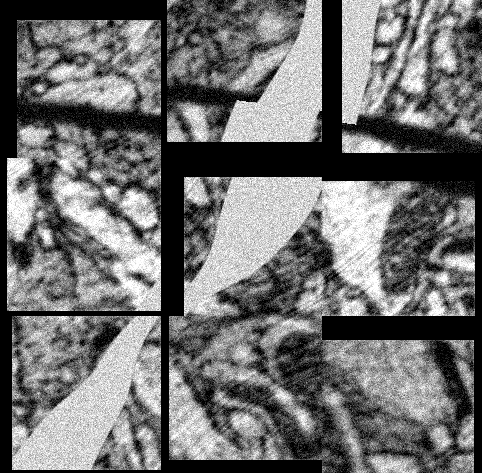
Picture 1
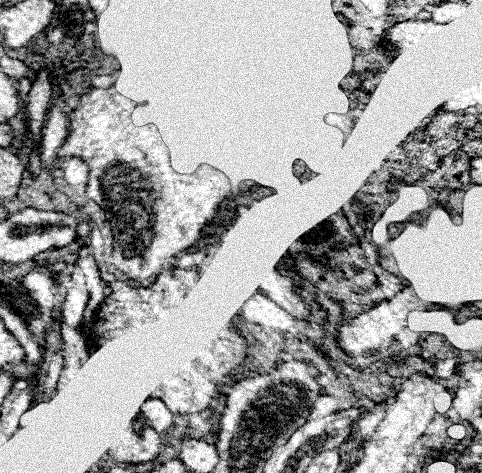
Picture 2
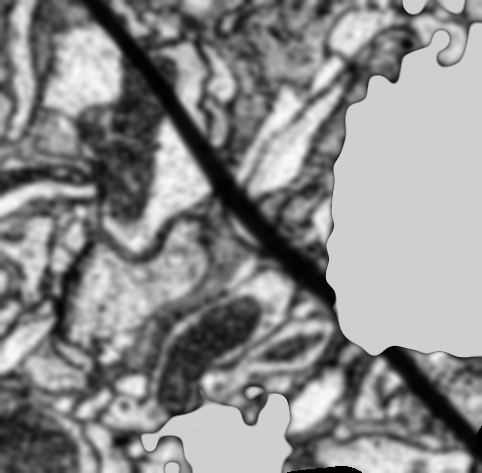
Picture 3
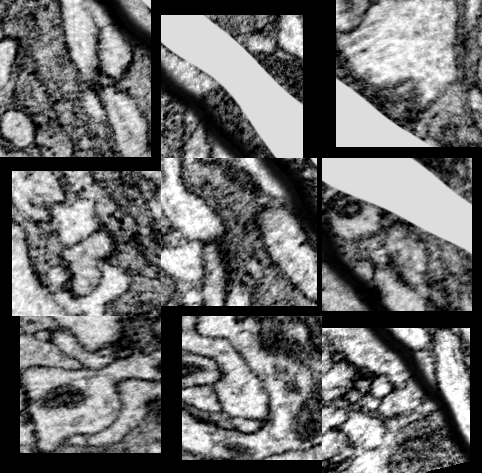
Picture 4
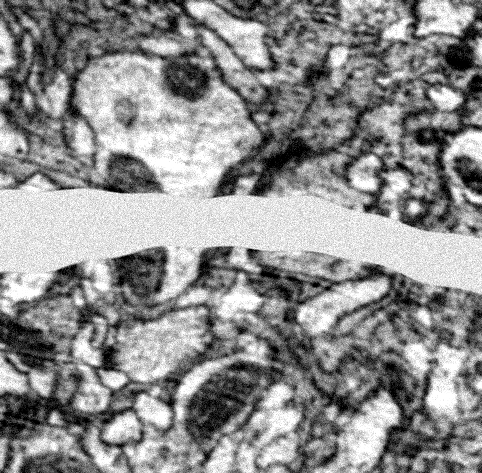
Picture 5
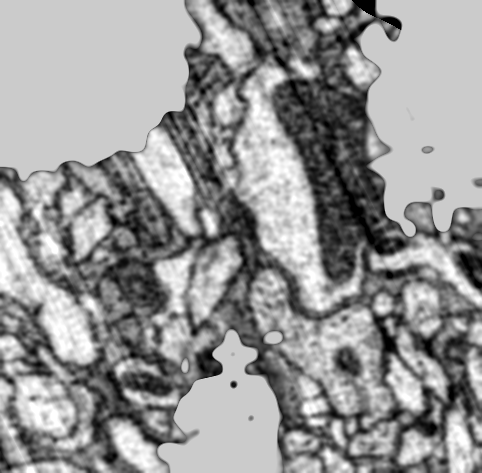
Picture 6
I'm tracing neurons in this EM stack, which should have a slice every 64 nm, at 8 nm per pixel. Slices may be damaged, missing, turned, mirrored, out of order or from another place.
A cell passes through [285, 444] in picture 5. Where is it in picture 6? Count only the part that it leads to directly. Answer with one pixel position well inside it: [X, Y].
[157, 420]

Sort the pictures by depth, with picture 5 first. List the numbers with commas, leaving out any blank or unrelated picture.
5, 2, 1, 3, 6, 4

